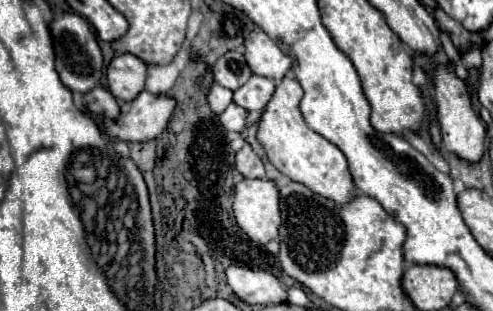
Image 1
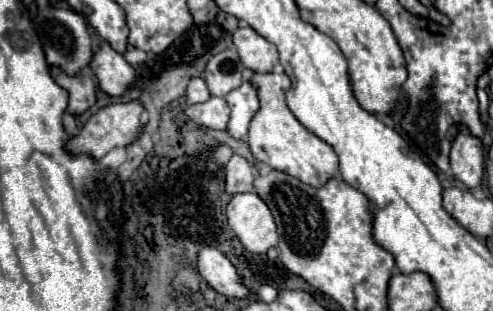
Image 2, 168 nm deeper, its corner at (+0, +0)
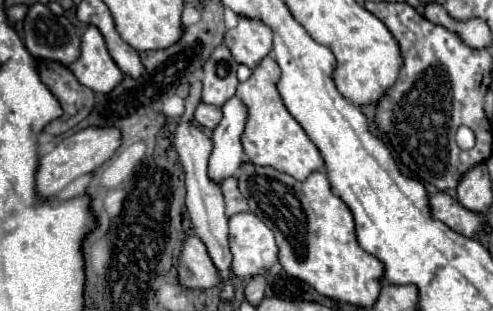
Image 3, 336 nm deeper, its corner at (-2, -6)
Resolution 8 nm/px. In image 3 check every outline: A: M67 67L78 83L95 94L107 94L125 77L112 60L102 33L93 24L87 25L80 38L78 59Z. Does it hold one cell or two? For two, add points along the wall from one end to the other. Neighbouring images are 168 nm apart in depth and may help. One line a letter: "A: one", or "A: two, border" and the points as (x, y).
A: one

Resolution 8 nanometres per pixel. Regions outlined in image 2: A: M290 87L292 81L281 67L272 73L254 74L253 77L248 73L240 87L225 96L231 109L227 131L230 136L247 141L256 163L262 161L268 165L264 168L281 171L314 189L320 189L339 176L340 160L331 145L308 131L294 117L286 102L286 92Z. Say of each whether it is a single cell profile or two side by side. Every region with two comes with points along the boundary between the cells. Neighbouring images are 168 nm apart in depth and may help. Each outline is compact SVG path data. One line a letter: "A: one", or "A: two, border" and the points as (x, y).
A: two, border (252, 77), (251, 81), (257, 87), (259, 107), (249, 122), (246, 140)

